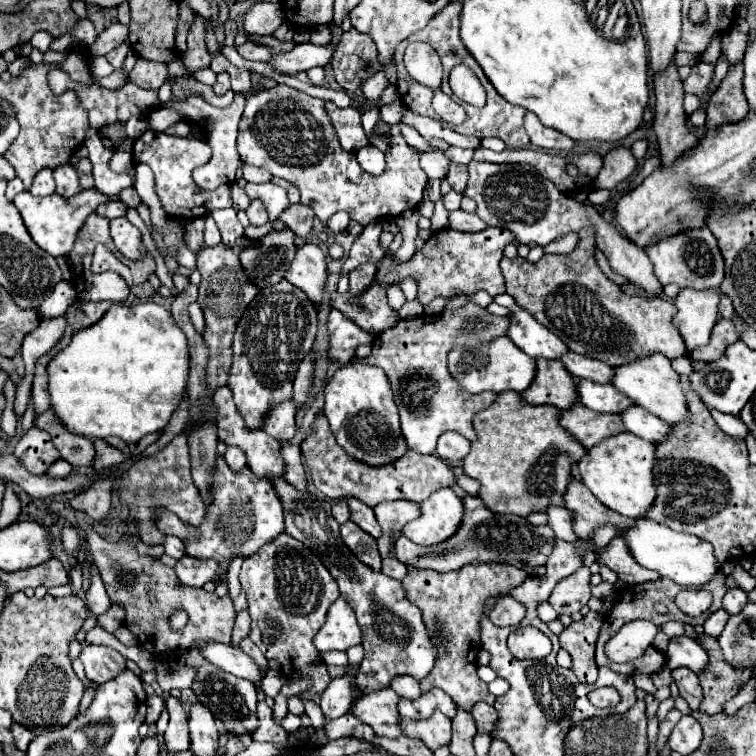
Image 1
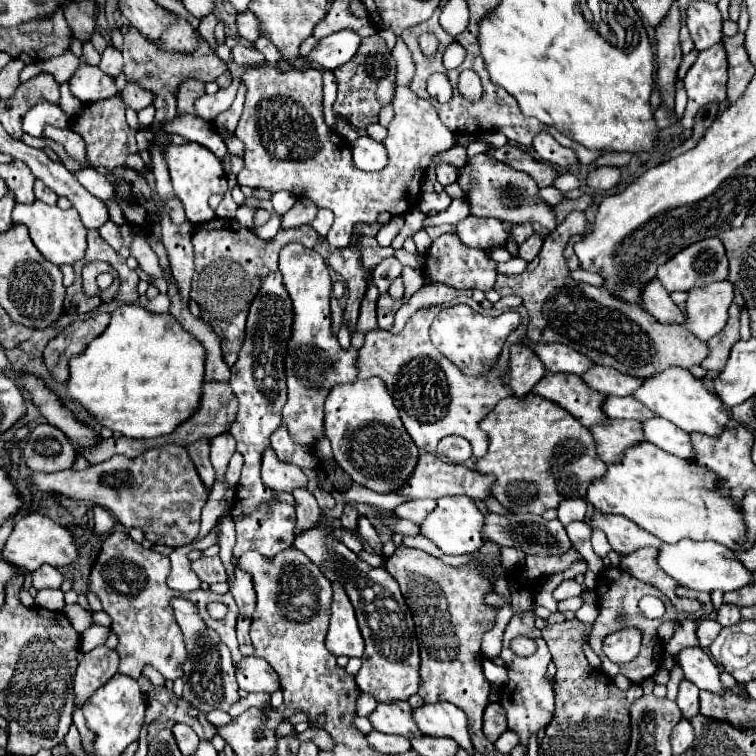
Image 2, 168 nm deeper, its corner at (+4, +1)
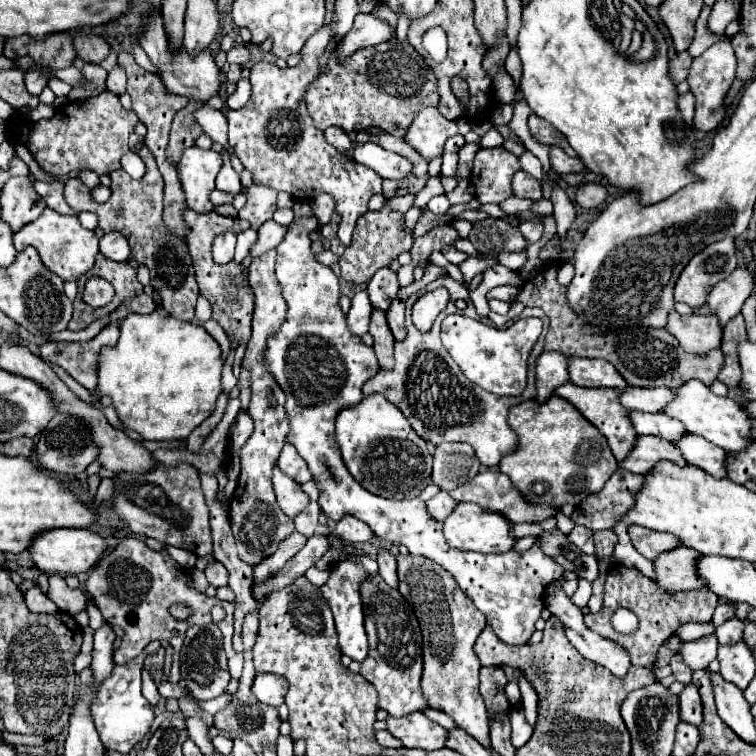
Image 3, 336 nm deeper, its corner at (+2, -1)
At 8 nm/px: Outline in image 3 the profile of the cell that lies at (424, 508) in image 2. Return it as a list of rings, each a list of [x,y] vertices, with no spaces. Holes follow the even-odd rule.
[[[438,492],[432,500],[428,500],[428,512],[436,520],[446,520],[446,516],[450,516],[456,506],[458,502],[448,492]]]

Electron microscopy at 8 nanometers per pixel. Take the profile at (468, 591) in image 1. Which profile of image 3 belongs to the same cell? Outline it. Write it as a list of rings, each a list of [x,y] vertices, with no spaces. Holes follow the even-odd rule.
[[[398,556],[398,578],[398,590],[408,602],[412,602],[424,636],[422,690],[430,702],[430,708],[446,712],[462,730],[490,748],[486,706],[478,692],[480,660],[474,654],[474,642],[486,626],[484,614],[474,608],[472,600],[458,588],[456,580],[440,564],[434,564],[428,558]]]

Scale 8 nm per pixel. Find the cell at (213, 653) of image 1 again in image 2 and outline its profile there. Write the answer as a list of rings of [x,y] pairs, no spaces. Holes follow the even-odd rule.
[[[244,656],[236,666],[236,680],[246,692],[274,692],[280,688],[278,674],[268,666],[268,662],[256,656]]]

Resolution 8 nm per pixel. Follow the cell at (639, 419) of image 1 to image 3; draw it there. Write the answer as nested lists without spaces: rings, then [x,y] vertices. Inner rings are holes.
[[[684,436],[676,442],[678,450],[686,456],[692,466],[702,468],[714,478],[726,478],[726,456],[728,452],[704,440],[702,436]]]

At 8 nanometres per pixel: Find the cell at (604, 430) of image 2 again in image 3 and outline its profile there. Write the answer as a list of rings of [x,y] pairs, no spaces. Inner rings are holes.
[[[640,436],[630,456],[620,468],[634,474],[650,474],[658,462],[674,462],[678,466],[688,466],[678,448],[656,436]]]

